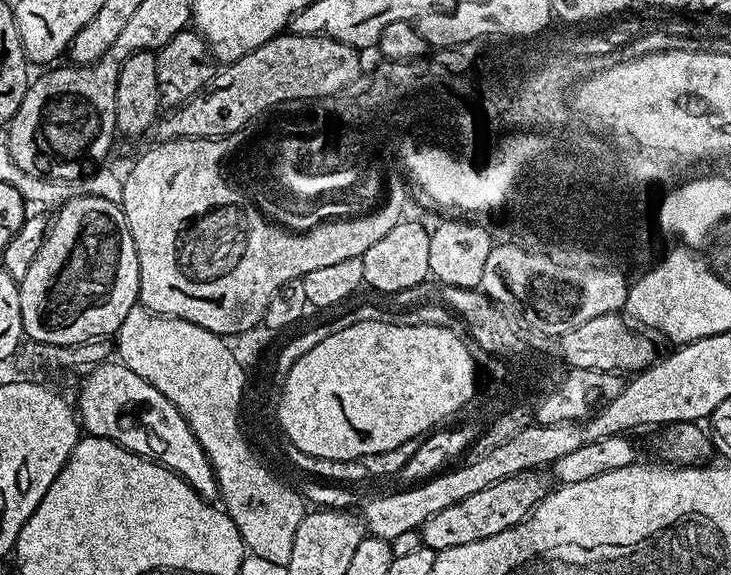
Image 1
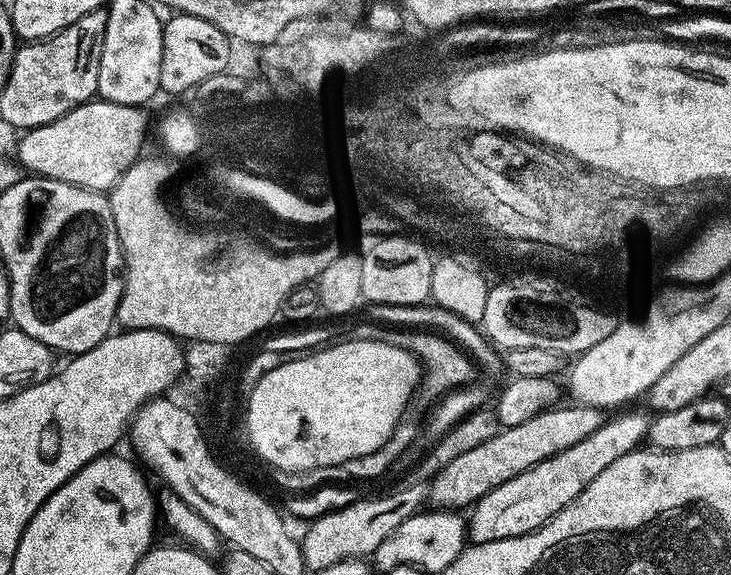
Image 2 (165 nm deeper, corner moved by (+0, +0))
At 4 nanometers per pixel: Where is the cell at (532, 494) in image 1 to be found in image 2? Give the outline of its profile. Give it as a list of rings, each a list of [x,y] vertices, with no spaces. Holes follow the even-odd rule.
[[[630,410],[621,411],[624,413],[613,420],[612,417],[605,419],[603,426],[588,438],[582,438],[578,446],[570,446],[570,450],[562,450],[562,454],[554,454],[530,466],[530,470],[522,470],[522,474],[514,474],[510,482],[502,482],[502,486],[494,486],[490,494],[478,498],[466,516],[467,539],[473,544],[481,544],[525,536],[570,506],[570,502],[574,502],[606,466],[610,466],[610,462],[618,462],[618,458],[627,452],[637,451],[647,439],[649,413],[626,411]]]

